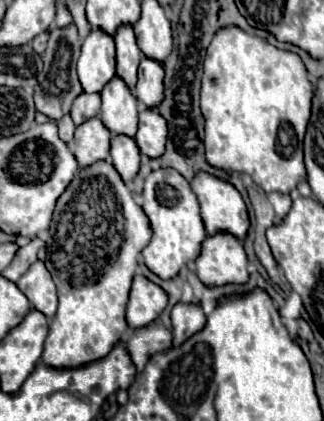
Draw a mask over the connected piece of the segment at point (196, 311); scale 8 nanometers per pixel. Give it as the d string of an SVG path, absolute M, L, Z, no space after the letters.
M179 301L171 311L173 321L173 345L181 345L187 337L201 331L205 325L205 313L199 303L183 303Z

